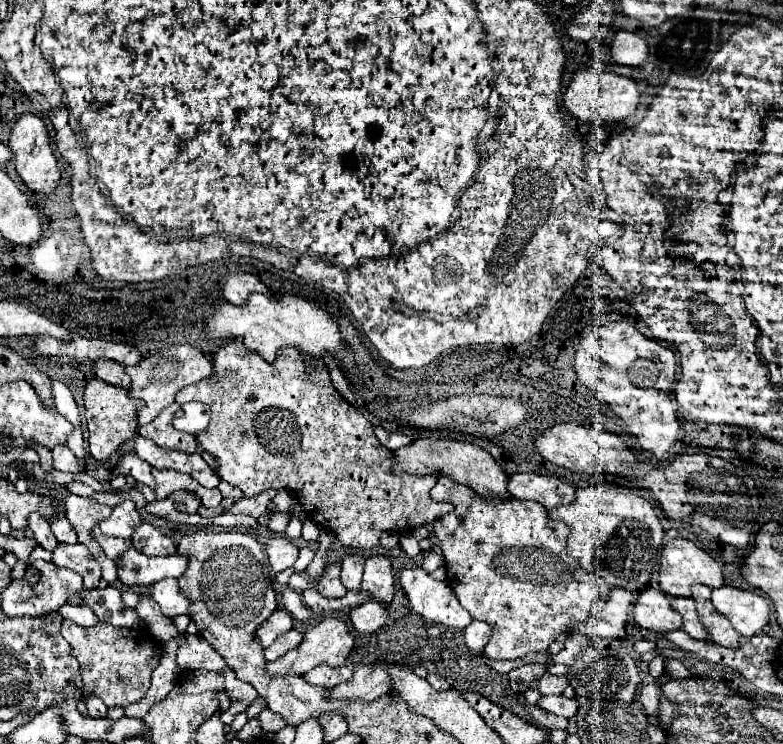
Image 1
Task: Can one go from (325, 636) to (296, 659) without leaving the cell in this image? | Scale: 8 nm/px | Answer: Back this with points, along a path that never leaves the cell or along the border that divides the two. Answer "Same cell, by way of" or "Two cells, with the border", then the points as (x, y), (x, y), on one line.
Same cell, by way of (310, 647)

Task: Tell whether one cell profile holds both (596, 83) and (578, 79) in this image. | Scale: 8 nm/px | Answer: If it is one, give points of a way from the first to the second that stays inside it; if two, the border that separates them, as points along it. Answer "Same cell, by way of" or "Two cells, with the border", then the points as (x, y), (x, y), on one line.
Same cell, by way of (588, 87)

